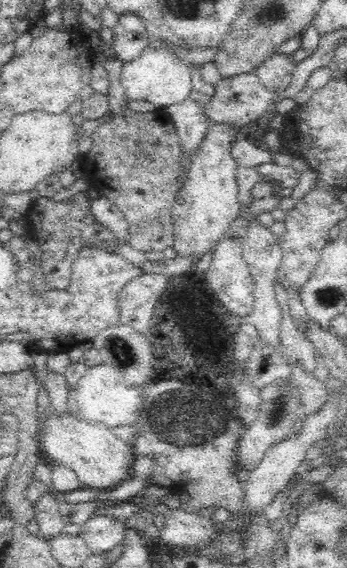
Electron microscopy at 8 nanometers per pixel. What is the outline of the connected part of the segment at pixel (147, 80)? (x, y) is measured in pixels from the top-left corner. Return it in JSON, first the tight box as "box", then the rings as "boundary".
{"box":[120,47,193,109],"boundary":[[[145,47],[143,53],[137,59],[123,64],[120,81],[130,101],[148,101],[162,109],[183,103],[193,91],[191,70],[183,60],[167,48]]]}

